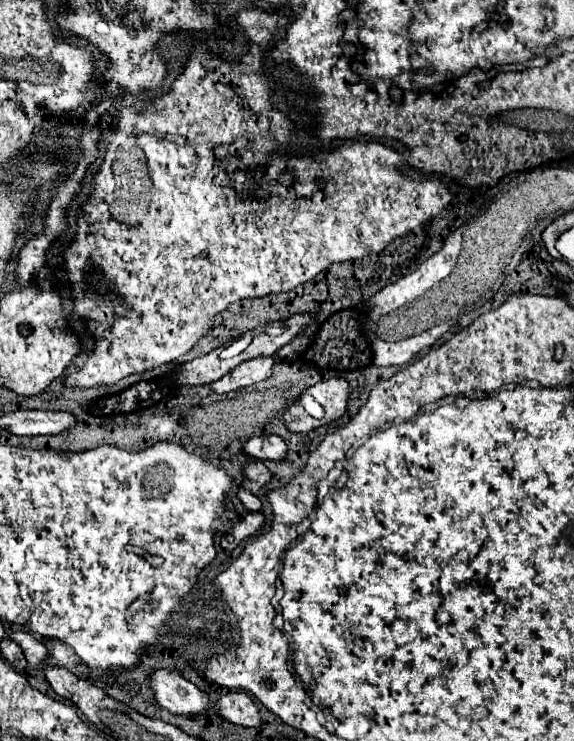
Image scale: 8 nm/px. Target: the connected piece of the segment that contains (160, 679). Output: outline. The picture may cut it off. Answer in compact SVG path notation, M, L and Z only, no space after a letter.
M158 669L150 677L158 703L174 715L204 715L210 707L208 693L176 671Z

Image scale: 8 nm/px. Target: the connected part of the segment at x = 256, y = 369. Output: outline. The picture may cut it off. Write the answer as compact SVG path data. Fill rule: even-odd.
M256 357L256 359L244 361L238 367L234 367L228 375L224 375L224 379L210 383L210 387L216 393L228 393L228 391L236 391L240 387L254 385L254 383L270 377L272 363L274 363L272 357Z

